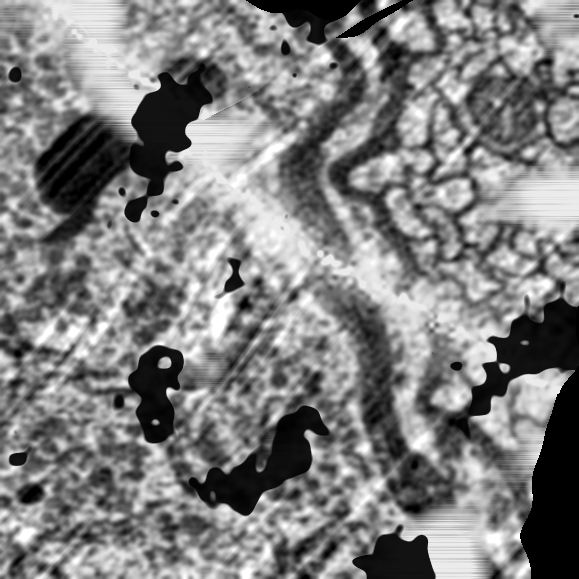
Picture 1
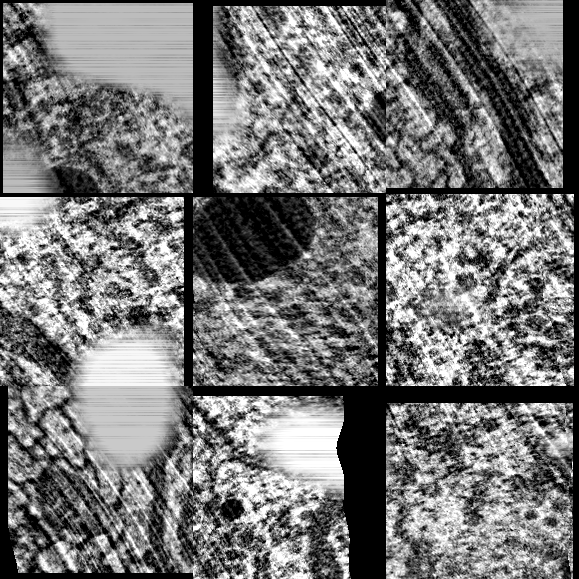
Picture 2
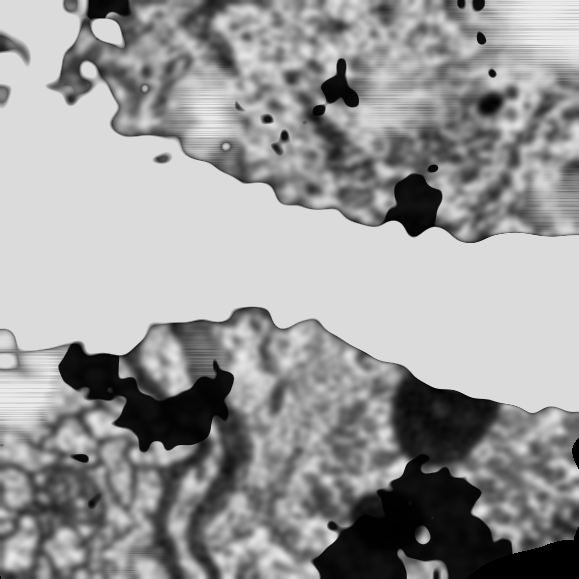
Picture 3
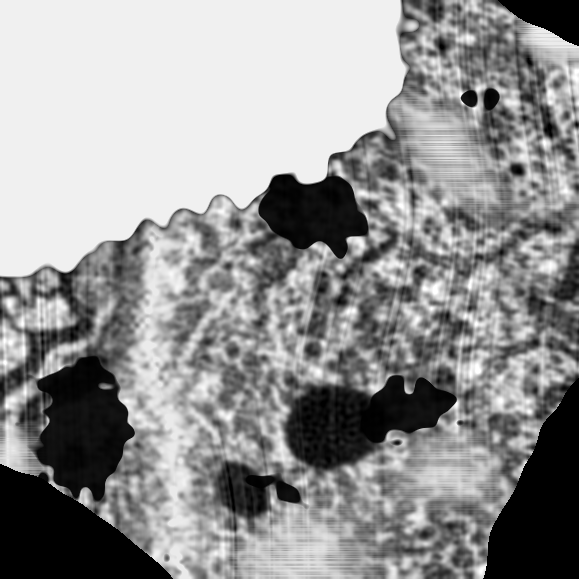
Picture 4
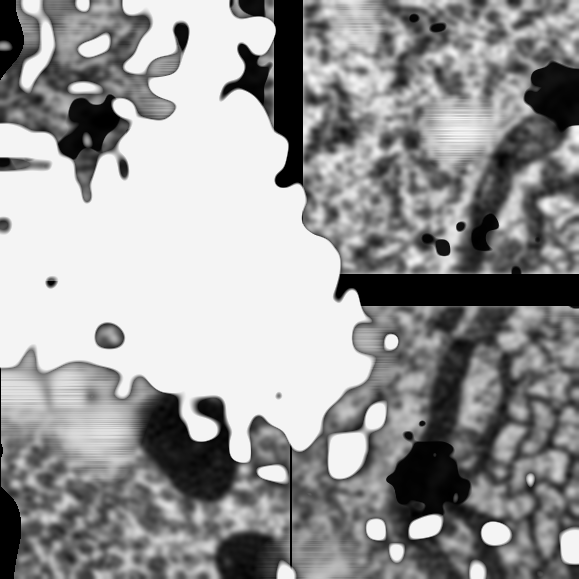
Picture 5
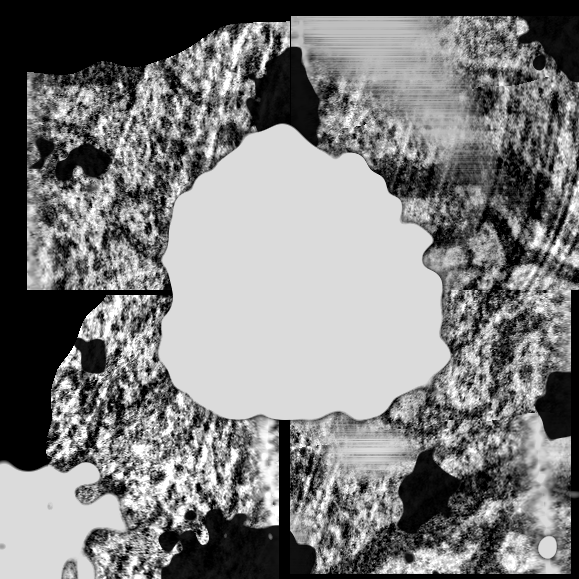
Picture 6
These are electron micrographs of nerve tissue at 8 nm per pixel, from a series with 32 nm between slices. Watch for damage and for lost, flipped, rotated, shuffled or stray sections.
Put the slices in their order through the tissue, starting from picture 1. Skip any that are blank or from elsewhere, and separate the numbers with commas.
1, 3, 5, 2, 6, 4

